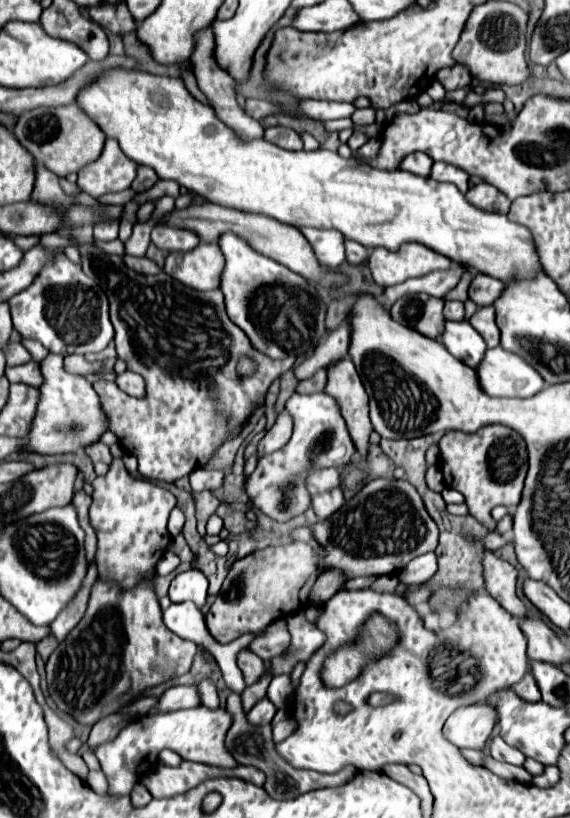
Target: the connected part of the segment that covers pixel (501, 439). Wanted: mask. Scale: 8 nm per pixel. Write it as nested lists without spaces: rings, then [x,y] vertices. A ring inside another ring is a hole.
[[[492,424],[480,428],[476,434],[446,432],[438,442],[438,446],[440,446],[440,460],[442,460],[440,468],[446,486],[462,492],[470,514],[482,524],[490,526],[490,530],[494,530],[496,522],[492,520],[490,510],[498,504],[516,508],[520,502],[520,494],[528,470],[528,454],[522,436],[506,426]]]

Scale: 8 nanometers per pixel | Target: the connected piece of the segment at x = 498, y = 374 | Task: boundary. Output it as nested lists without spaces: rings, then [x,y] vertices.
[[[500,346],[486,352],[486,358],[476,368],[476,372],[480,386],[490,396],[530,398],[546,386],[534,366],[526,364],[522,356]]]

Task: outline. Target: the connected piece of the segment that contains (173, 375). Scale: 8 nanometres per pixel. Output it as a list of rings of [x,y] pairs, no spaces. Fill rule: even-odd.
[[[70,228],[70,232],[58,232],[74,238],[82,258],[82,270],[94,278],[106,292],[110,300],[110,320],[116,330],[116,352],[118,358],[128,364],[128,370],[140,374],[146,382],[146,396],[132,398],[122,392],[116,384],[94,384],[94,390],[100,396],[102,408],[110,418],[110,430],[118,436],[120,446],[138,458],[138,472],[148,480],[160,482],[176,482],[182,476],[188,476],[192,470],[204,466],[210,456],[218,450],[222,440],[260,406],[264,400],[268,386],[274,378],[288,372],[294,366],[294,358],[274,360],[270,356],[262,356],[252,344],[246,332],[232,324],[224,308],[222,292],[198,292],[186,288],[166,272],[156,276],[144,276],[130,270],[120,256],[106,254],[98,248],[92,236],[92,228]],[[238,356],[250,356],[258,362],[258,370],[250,378],[240,378],[234,372]]]

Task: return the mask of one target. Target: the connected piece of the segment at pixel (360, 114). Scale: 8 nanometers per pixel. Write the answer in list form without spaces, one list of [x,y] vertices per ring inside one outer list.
[[[360,108],[360,110],[356,110],[354,114],[352,114],[352,120],[356,122],[356,124],[372,124],[374,122],[374,108]]]

